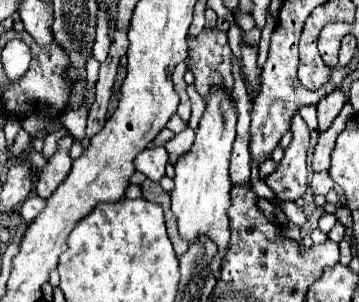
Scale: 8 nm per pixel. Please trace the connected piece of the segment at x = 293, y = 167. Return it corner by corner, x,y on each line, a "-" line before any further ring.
299,113
293,115
293,125
291,125
293,141
289,149
285,149
285,157
281,159
277,171
273,171
265,183
275,191
275,195
283,201
297,201
303,197
307,189
307,169
305,169
305,157
307,157
307,147
311,141
311,129
303,121

